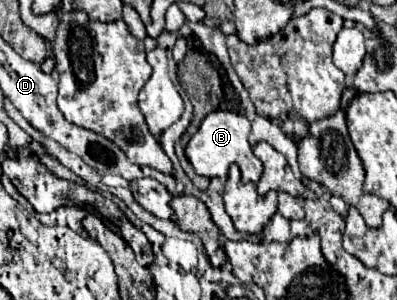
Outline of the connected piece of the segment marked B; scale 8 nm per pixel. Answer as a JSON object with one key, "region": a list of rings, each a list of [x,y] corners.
{"region":[[[216,110],[204,118],[198,132],[188,142],[186,156],[192,162],[196,174],[200,176],[226,180],[230,164],[238,164],[242,172],[242,180],[256,184],[258,178],[262,176],[262,162],[252,154],[252,146],[248,144],[248,134],[250,134],[250,122],[246,116],[228,110]]]}

